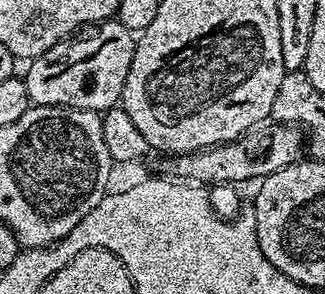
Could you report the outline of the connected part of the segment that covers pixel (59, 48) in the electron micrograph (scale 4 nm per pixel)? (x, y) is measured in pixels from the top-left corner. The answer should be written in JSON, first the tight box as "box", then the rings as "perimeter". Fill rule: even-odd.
{"box":[23,21,137,113],"perimeter":[[[105,21],[81,30],[79,33],[63,39],[46,53],[27,64],[28,75],[23,76],[28,90],[29,100],[38,107],[73,107],[83,111],[103,113],[121,102],[126,85],[126,73],[130,73],[130,61],[134,57],[137,40],[133,32],[121,23]]]}

